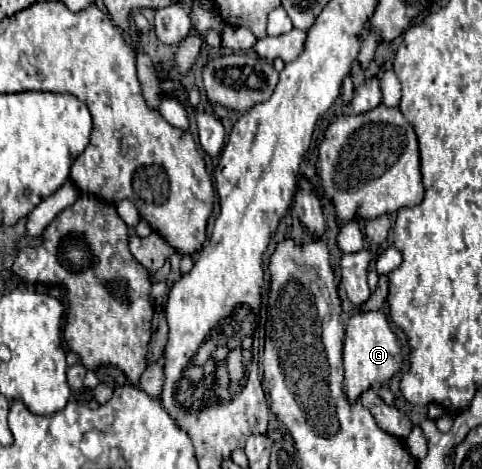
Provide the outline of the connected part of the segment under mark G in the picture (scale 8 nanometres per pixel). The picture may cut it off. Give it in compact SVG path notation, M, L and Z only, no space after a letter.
M362 311L354 313L346 325L344 339L344 389L350 401L358 399L358 393L390 381L402 367L402 345L392 331L386 315L382 311Z

